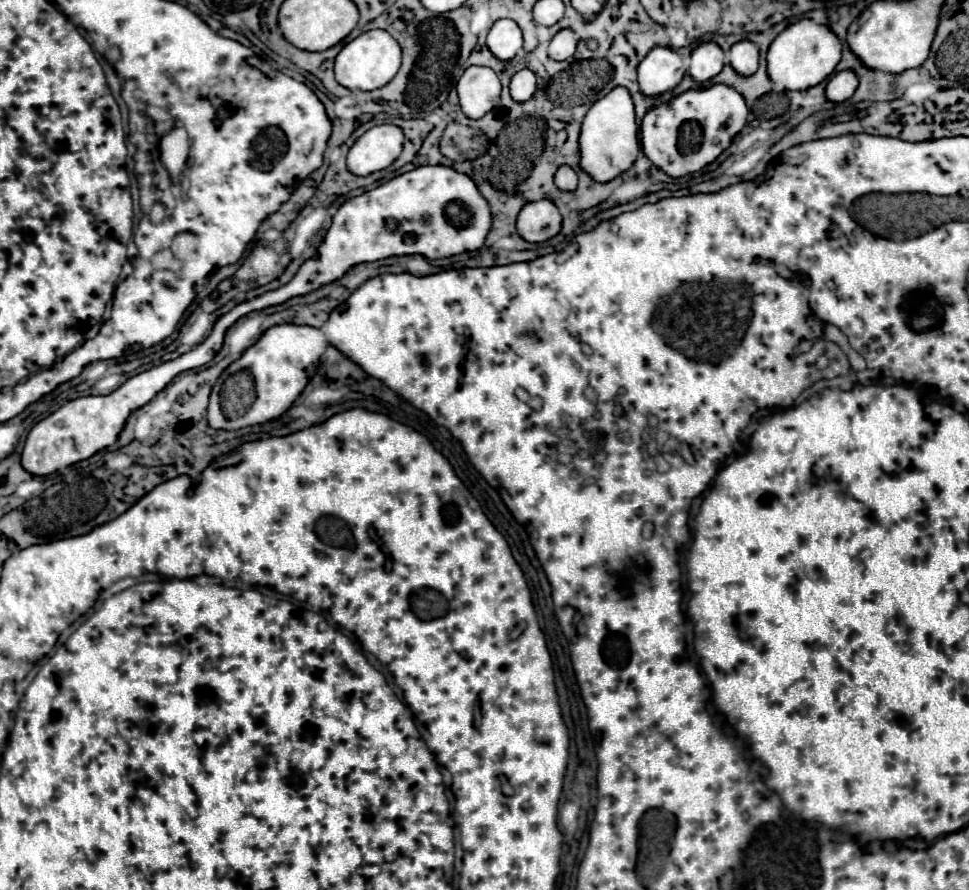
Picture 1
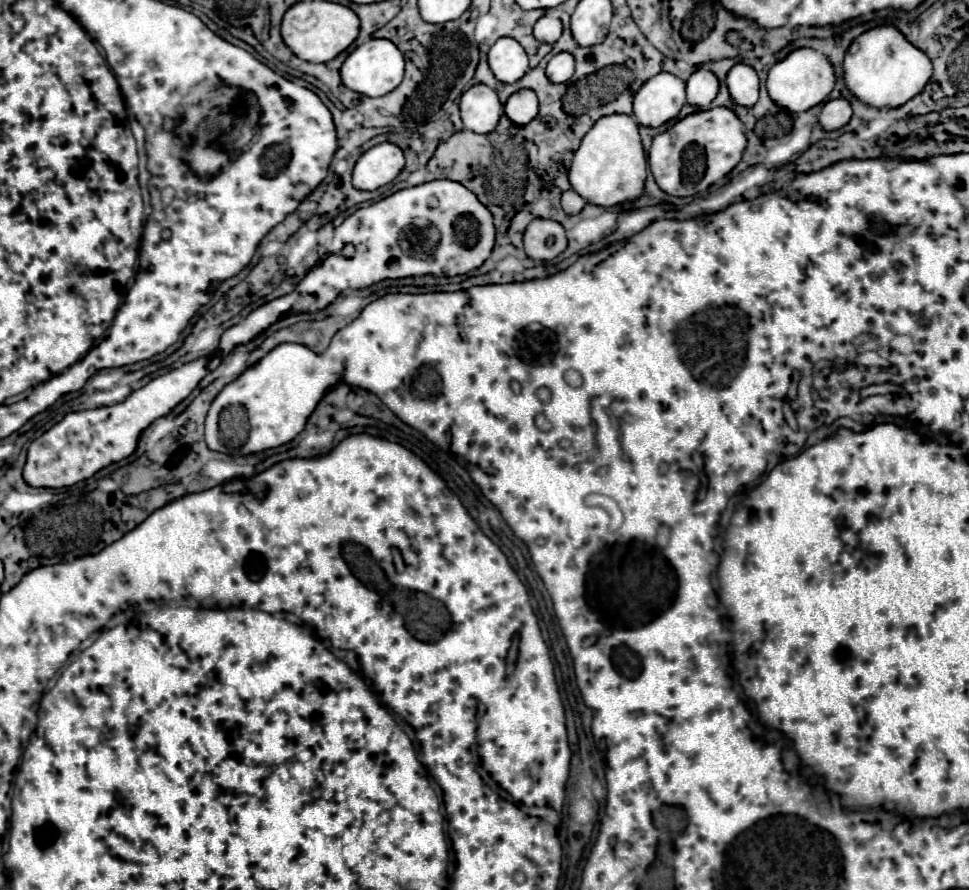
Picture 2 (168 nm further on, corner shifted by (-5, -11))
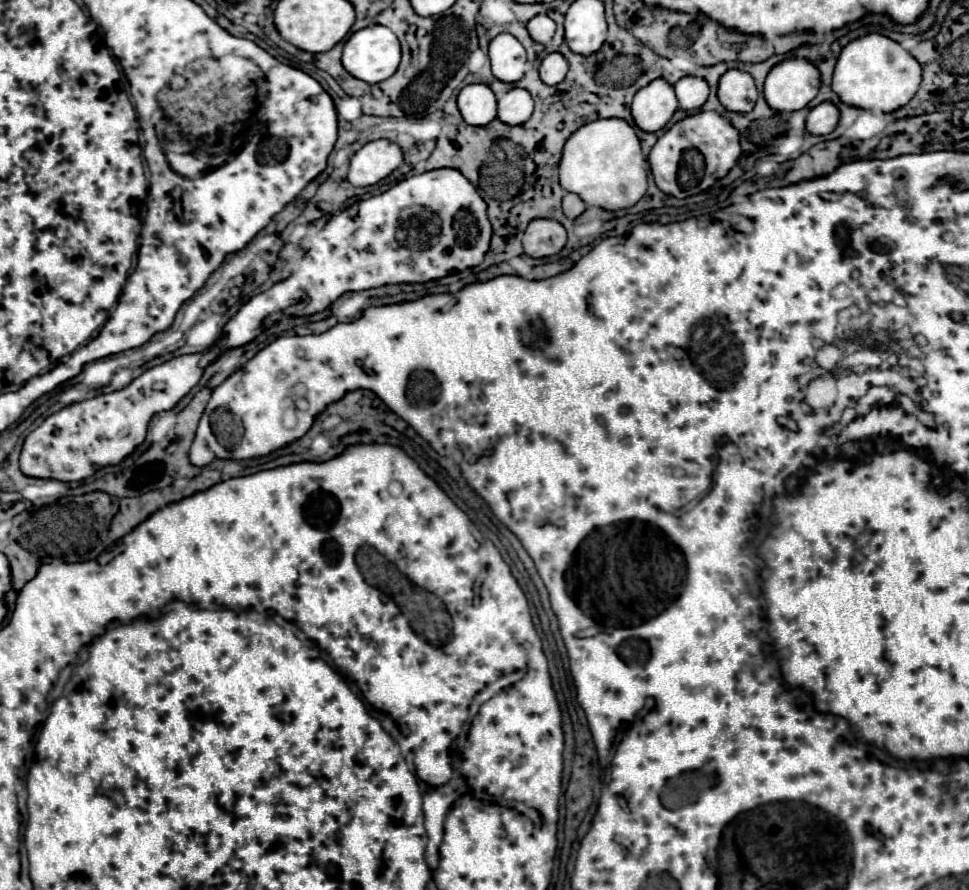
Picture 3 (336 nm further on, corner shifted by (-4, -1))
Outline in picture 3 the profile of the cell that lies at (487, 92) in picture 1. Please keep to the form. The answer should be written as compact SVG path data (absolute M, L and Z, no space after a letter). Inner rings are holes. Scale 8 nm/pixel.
M469 84L457 96L461 116L471 126L485 126L497 116L497 100L487 84Z

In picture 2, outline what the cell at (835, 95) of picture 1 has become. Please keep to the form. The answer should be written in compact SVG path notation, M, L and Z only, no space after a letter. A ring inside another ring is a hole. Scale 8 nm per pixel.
M844 98L838 100L828 100L818 116L818 124L822 126L822 130L826 132L834 132L840 130L842 126L848 124L848 120L852 118L852 108Z

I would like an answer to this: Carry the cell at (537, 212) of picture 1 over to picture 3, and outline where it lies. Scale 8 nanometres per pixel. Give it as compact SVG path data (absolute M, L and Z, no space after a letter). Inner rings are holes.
M551 218L533 220L523 236L523 248L527 256L545 258L557 254L567 242L565 228Z

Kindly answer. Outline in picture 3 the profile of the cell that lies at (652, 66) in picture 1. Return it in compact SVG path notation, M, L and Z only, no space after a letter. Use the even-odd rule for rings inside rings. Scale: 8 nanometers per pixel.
M655 78L653 82L637 90L637 94L633 96L631 114L641 130L657 132L671 120L677 108L679 102L675 98L673 86L663 78Z

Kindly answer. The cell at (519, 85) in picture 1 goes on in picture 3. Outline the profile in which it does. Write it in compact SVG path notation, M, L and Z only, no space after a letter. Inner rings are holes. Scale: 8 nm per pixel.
M513 88L503 98L499 98L497 118L509 126L527 122L533 114L533 98L525 88Z

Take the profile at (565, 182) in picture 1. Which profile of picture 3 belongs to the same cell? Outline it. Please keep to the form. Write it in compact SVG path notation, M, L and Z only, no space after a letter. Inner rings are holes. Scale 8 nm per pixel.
M565 194L565 198L563 198L563 212L565 212L565 216L567 218L577 218L581 212L585 210L585 202L577 196L577 194Z

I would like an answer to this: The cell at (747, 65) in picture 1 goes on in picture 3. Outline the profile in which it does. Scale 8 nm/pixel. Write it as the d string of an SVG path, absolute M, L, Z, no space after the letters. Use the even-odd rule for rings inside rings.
M737 68L727 70L719 80L719 100L731 112L749 112L757 100L755 80L749 72L741 72Z

